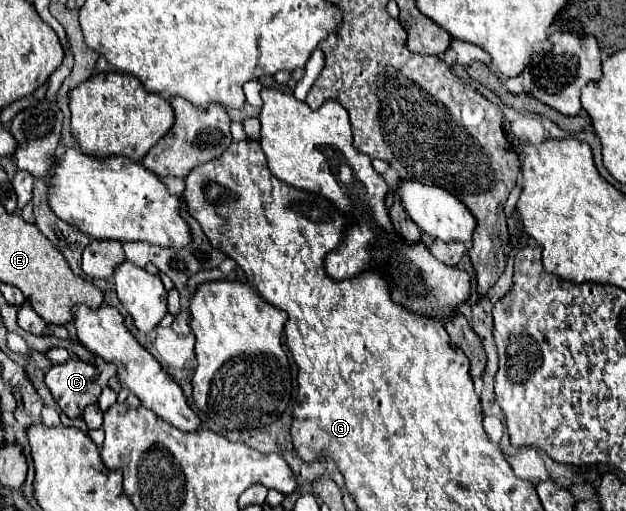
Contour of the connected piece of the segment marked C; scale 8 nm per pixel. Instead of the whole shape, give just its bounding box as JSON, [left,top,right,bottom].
[45,358,101,418]

